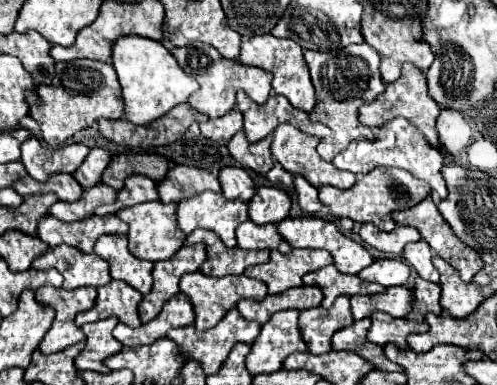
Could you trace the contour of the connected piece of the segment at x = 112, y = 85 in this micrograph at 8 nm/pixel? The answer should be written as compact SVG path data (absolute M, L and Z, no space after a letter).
M75 59L73 63L57 63L57 81L59 85L41 87L41 91L29 95L31 111L29 115L39 121L43 139L49 147L61 145L65 139L73 137L77 131L91 127L97 119L121 119L125 105L121 101L121 87L117 73L111 63Z

